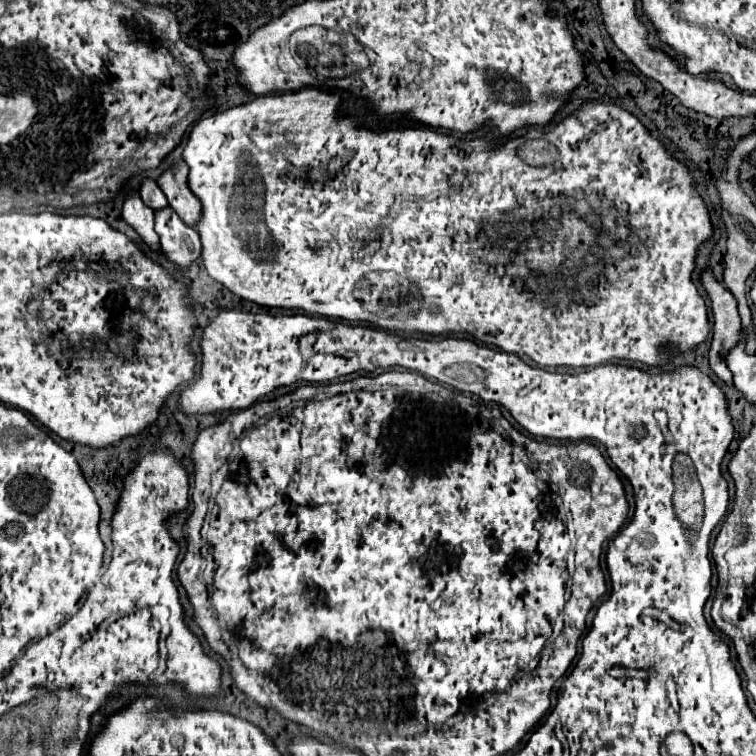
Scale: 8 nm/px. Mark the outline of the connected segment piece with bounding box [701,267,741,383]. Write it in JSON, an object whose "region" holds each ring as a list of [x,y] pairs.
{"region":[[[707,267],[701,275],[701,285],[707,291],[711,299],[711,311],[713,311],[713,341],[709,349],[709,365],[717,373],[717,377],[725,383],[731,383],[733,377],[725,365],[725,355],[729,353],[731,347],[735,347],[739,329],[741,329],[741,319],[737,313],[737,301],[729,293],[729,289],[723,287],[713,275],[713,271]]]}

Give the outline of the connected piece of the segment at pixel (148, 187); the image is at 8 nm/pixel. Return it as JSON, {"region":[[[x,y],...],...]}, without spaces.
{"region":[[[143,177],[143,179],[141,179],[139,195],[141,195],[141,199],[145,201],[145,205],[151,207],[151,209],[163,209],[163,207],[167,207],[167,199],[165,199],[163,191],[161,191],[159,185],[157,185],[153,179],[149,179],[149,177]]]}

